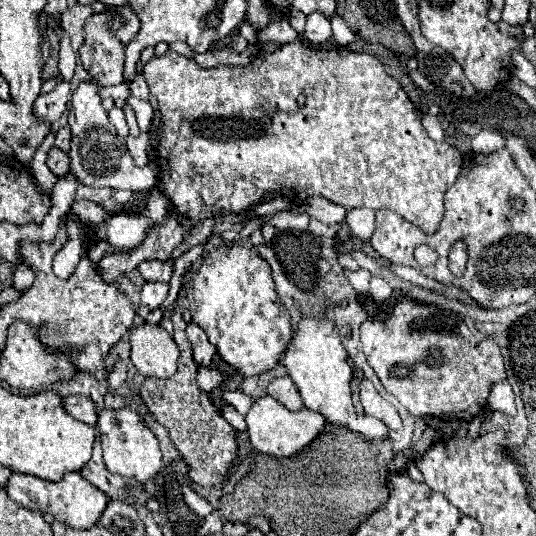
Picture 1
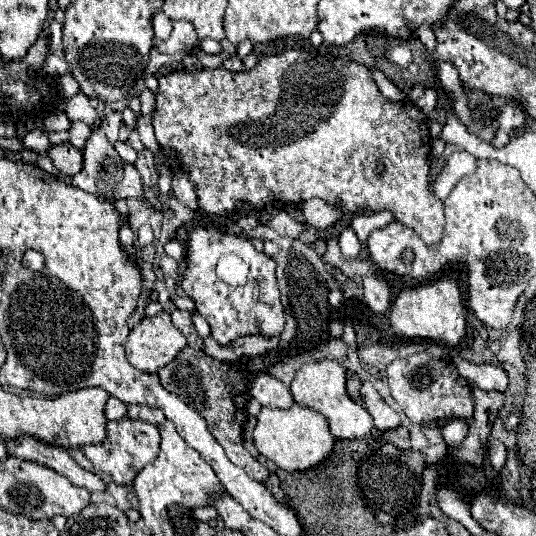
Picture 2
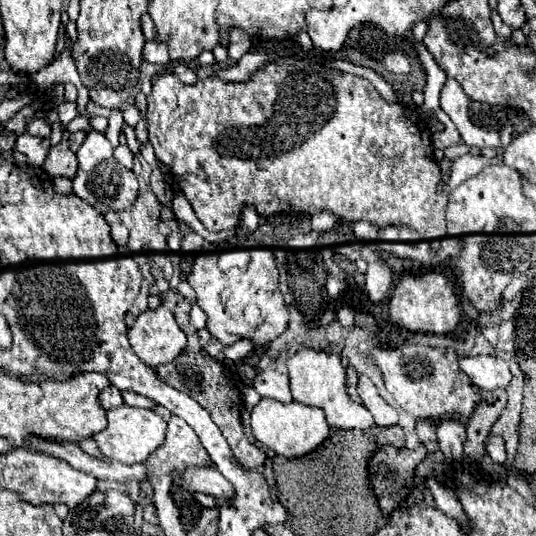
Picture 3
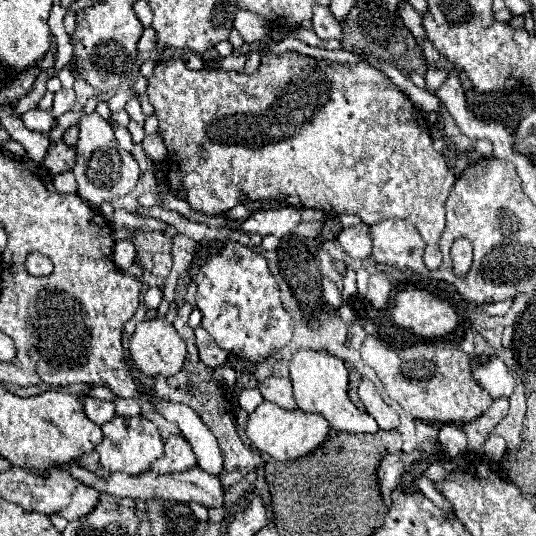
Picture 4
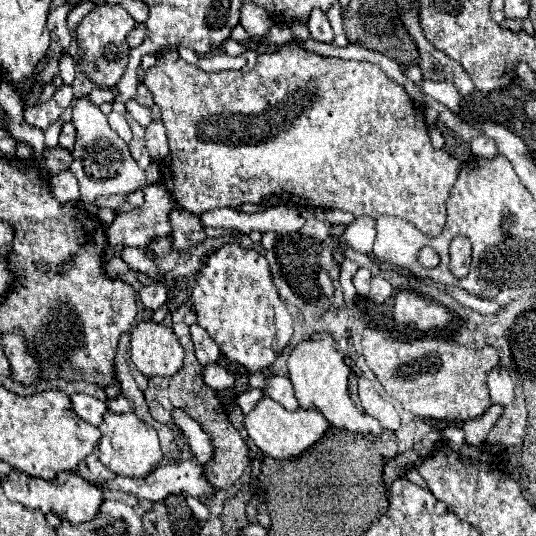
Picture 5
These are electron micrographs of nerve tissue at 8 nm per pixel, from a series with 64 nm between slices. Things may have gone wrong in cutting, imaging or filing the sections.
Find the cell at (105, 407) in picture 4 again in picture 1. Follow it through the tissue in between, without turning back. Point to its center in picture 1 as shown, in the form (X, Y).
(83, 410)

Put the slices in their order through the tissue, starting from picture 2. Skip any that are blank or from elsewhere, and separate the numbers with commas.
2, 3, 4, 5, 1

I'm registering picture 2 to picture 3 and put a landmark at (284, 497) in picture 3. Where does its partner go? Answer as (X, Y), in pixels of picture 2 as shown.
(283, 507)

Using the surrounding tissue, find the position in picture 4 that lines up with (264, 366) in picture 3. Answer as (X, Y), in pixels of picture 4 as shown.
(265, 371)

